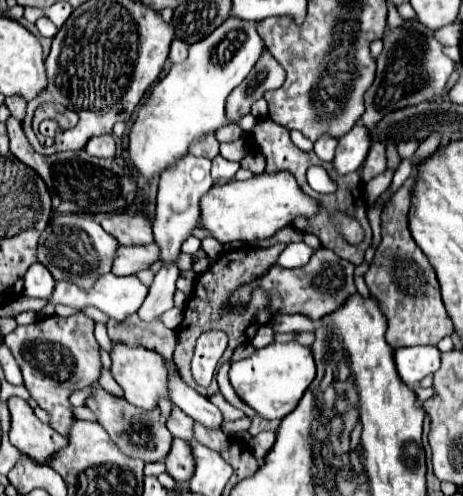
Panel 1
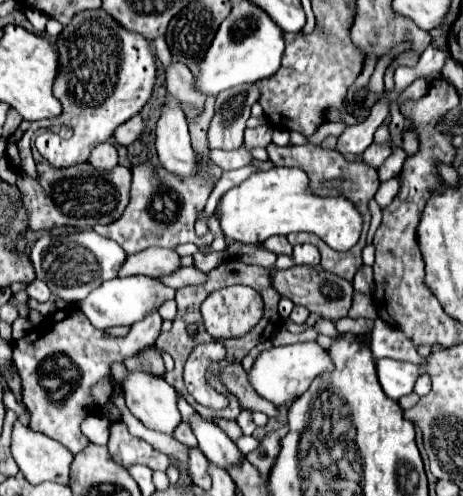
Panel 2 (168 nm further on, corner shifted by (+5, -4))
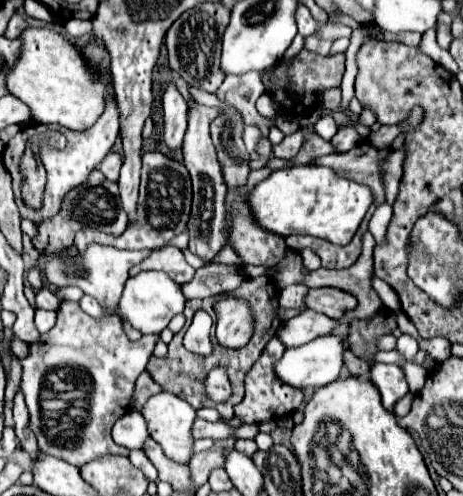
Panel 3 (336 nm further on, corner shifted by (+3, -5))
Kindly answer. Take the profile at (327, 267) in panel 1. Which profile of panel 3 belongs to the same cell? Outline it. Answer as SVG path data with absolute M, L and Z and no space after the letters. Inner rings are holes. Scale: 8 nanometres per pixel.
M335 287L309 289L305 295L307 309L323 313L331 319L341 319L341 315L349 309L355 309L355 305L357 305L357 299L351 293L343 289L335 289Z

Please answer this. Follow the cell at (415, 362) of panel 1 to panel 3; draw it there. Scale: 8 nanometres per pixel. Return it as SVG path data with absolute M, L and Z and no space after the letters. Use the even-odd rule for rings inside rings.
M375 363L371 367L369 379L375 383L375 387L381 393L383 407L387 411L393 411L393 405L409 393L409 385L405 381L405 373L399 365L387 365L387 363Z

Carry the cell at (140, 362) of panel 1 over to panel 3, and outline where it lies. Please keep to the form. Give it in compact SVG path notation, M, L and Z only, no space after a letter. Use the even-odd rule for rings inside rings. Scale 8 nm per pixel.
M169 391L149 397L141 409L149 435L163 447L163 453L177 463L191 459L191 423L195 409Z

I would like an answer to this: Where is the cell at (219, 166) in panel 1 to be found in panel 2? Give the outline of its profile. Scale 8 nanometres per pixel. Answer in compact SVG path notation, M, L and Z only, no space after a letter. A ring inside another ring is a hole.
M147 162L133 166L133 182L131 182L131 202L125 208L123 216L109 224L109 226L93 226L93 230L105 238L115 240L127 254L137 254L149 246L163 246L163 248L177 248L179 244L193 242L197 246L211 244L213 234L207 234L205 238L197 238L193 224L197 216L203 212L205 202L213 190L213 184L221 178L221 168L211 166L211 182L203 178L177 178L175 174L169 174L163 166L151 166ZM157 192L157 218L151 214L153 196Z

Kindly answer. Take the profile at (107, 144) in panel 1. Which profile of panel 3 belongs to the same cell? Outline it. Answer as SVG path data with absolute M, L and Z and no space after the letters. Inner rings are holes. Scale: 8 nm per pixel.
M109 153L105 155L105 159L99 163L99 171L111 179L111 181L117 181L119 179L119 169L123 165L123 157L119 153Z

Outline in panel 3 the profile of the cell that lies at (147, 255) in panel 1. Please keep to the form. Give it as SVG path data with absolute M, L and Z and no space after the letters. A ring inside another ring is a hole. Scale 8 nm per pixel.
M173 245L155 249L147 259L143 259L139 265L131 267L129 275L137 275L137 273L147 271L147 269L165 271L179 285L191 281L193 275L195 275L195 269L185 261L185 255L181 253L181 249L177 249Z

